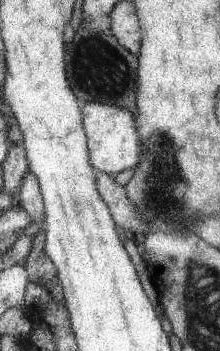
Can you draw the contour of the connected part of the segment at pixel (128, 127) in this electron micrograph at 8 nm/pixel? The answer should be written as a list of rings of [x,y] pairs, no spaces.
[[[102,102],[84,104],[84,129],[87,132],[87,152],[91,164],[103,174],[116,175],[135,167],[143,155],[139,133],[136,132],[135,118],[131,112]]]

